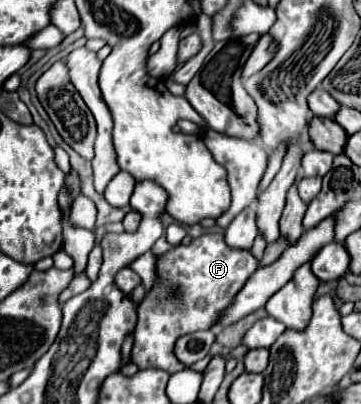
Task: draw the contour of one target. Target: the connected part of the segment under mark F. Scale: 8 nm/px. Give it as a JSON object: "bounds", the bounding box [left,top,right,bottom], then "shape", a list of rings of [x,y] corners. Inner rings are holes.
{"bounds":[131,234,257,374],"shape":[[[203,234],[189,246],[181,244],[159,256],[159,276],[163,286],[155,288],[151,296],[143,298],[139,304],[139,322],[135,328],[131,362],[139,368],[159,368],[169,374],[183,370],[185,366],[173,354],[177,338],[189,332],[209,330],[219,318],[219,312],[231,304],[235,294],[255,270],[257,258],[251,250],[233,250],[225,244],[223,234]],[[171,284],[181,288],[183,298],[171,298]]]}

